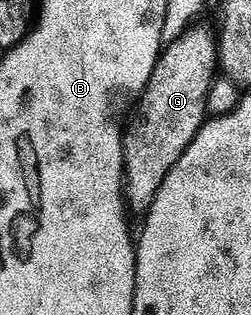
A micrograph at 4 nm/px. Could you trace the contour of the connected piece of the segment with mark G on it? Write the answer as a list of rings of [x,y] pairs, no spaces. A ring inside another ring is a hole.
[[[199,27],[189,28],[183,36],[170,41],[164,47],[143,95],[140,96],[138,105],[130,117],[131,125],[129,123],[126,125],[123,138],[125,195],[128,209],[132,213],[145,214],[151,209],[157,190],[161,190],[161,182],[169,178],[169,170],[173,170],[173,166],[181,162],[181,154],[189,150],[193,138],[197,138],[197,134],[209,119],[207,111],[209,90],[215,85],[217,73],[220,71],[219,41],[212,29],[210,32],[207,28]]]

